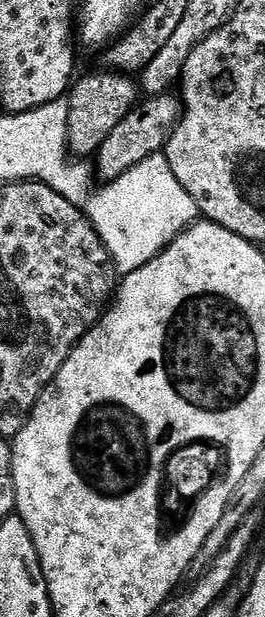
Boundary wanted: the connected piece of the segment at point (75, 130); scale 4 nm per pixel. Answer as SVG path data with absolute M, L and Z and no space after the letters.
M113 71L101 72L79 76L68 90L67 143L69 152L78 159L93 158L116 123L120 123L120 119L124 119L124 115L128 115L128 111L140 100L140 89L133 76Z

